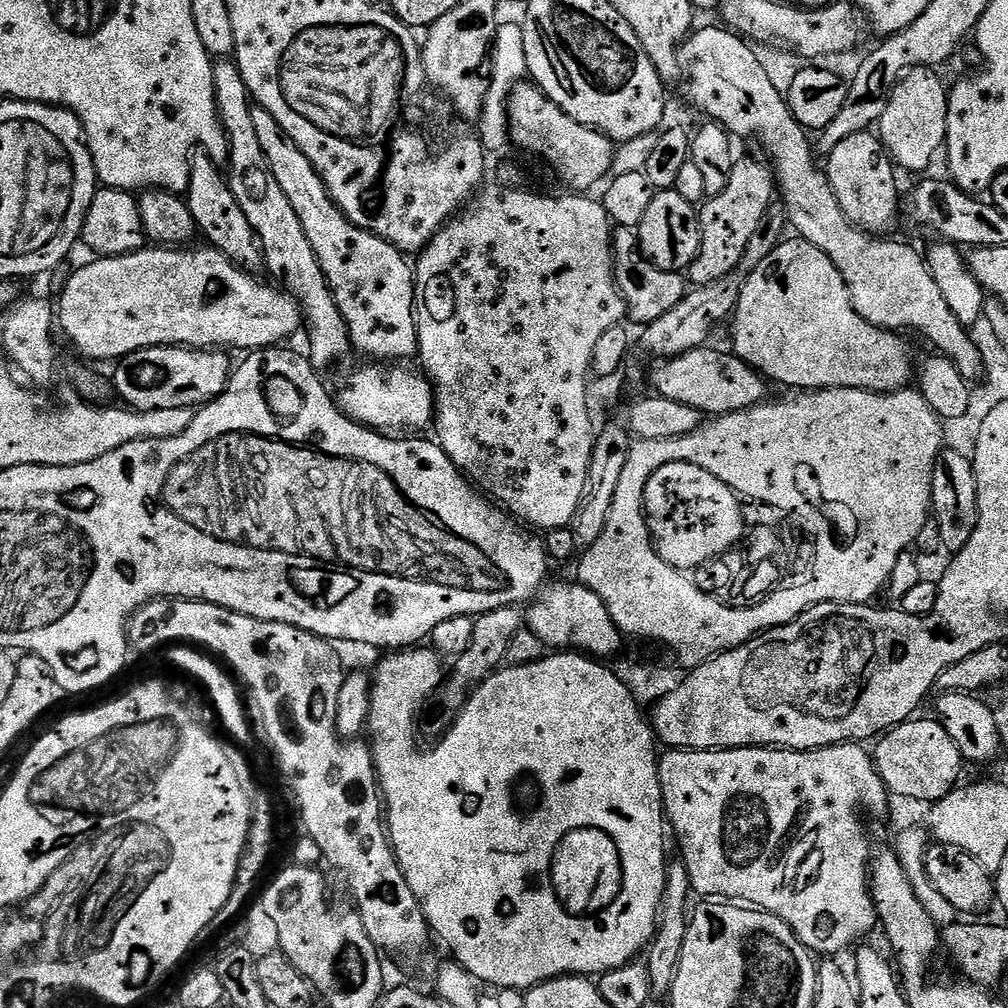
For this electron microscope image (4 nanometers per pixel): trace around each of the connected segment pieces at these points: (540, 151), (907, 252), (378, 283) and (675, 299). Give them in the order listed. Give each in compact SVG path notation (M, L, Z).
M521 82L512 89L508 96L508 135L513 145L517 144L524 152L529 152L532 156L537 156L540 160L545 160L550 167L556 171L556 176L565 184L565 189L576 194L584 194L592 188L600 179L603 181L612 170L612 154L614 151L613 141L607 136L588 128L585 124L574 122L565 112L550 99L545 92L540 91L531 82Z
M719 26L720 28L700 28L697 27L695 31L689 35L688 39L680 45L680 67L682 69L683 79L686 81L688 79L688 85L685 86L684 92L688 95L688 100L697 108L700 112L705 112L707 119L709 121L720 124L724 131L729 134L735 134L737 137L740 136L756 136L758 143L764 147L763 155L767 157L769 161L774 165L774 176L778 181L778 196L779 199L784 199L782 201L782 207L788 214L788 222L793 232L799 239L810 242L814 246L818 246L818 250L822 250L822 254L826 254L830 258L830 262L838 270L838 274L842 274L842 278L846 282L846 286L850 290L850 298L852 299L852 309L856 311L868 324L873 324L879 328L885 330L905 330L904 328L913 328L916 332L921 332L930 343L933 344L935 351L942 354L950 362L954 362L954 366L958 366L958 374L962 374L962 378L969 382L976 382L984 376L984 362L982 356L979 354L978 346L971 341L971 334L969 329L965 328L962 322L958 322L958 318L954 318L954 313L950 310L950 305L946 303L946 298L942 298L942 290L938 290L938 282L934 282L934 274L930 274L928 269L928 261L916 248L911 248L908 244L899 244L896 240L884 240L888 238L877 238L875 235L869 234L862 231L861 228L855 228L847 218L842 214L842 206L838 206L838 198L834 198L834 190L830 186L828 181L828 173L823 167L820 168L816 165L816 160L818 161L817 153L814 151L813 141L810 139L809 133L805 129L801 128L800 124L794 118L794 114L788 108L788 101L786 99L785 93L780 92L776 89L776 84L772 81L772 76L770 73L764 69L764 64L762 61L756 57L757 49L753 47L751 43L745 37L729 30L727 27Z
M253 107L254 130L262 145L262 154L282 186L282 194L294 206L306 239L326 274L326 282L346 318L350 330L352 347L358 353L368 356L372 362L408 362L417 355L416 351L416 281L414 268L409 257L390 242L354 226L342 214L342 210L332 200L322 178L314 170L310 158L298 150L294 138L278 126L274 114L265 108Z
M634 228L615 229L612 237L612 251L614 253L614 279L616 288L620 292L620 297L624 299L627 319L633 320L639 326L653 324L662 314L674 310L678 302L682 302L686 291L686 280L681 273L670 270L658 270L641 256L638 251L638 232Z

